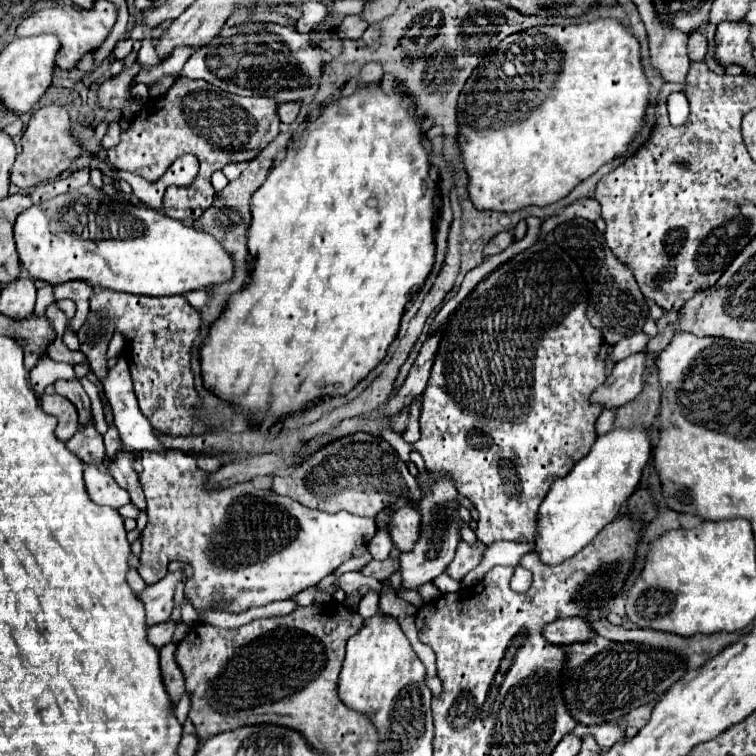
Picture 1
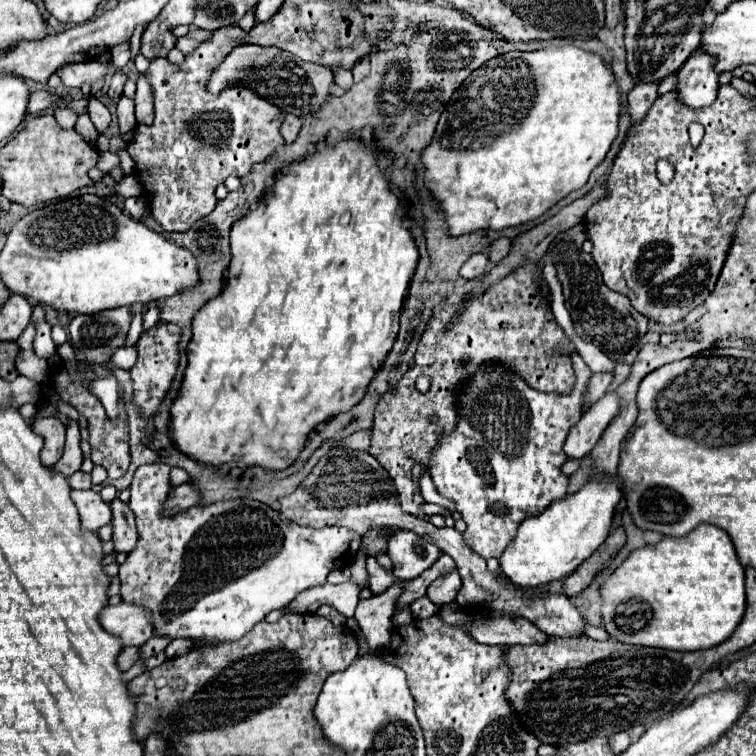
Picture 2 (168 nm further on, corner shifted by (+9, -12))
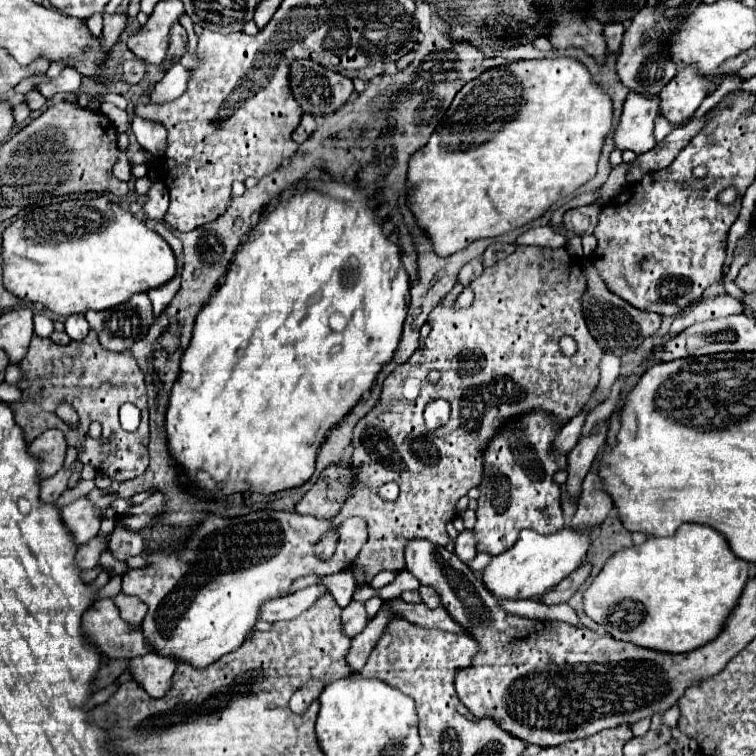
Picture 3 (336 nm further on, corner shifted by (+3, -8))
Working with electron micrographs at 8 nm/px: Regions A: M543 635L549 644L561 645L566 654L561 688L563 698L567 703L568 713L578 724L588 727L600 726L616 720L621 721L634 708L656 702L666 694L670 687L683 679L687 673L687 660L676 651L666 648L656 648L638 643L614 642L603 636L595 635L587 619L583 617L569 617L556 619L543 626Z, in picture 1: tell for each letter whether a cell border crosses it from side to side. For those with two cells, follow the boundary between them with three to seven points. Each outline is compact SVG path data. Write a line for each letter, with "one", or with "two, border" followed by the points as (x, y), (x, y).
A: two, border (594, 635), (592, 634), (584, 639), (561, 645)

